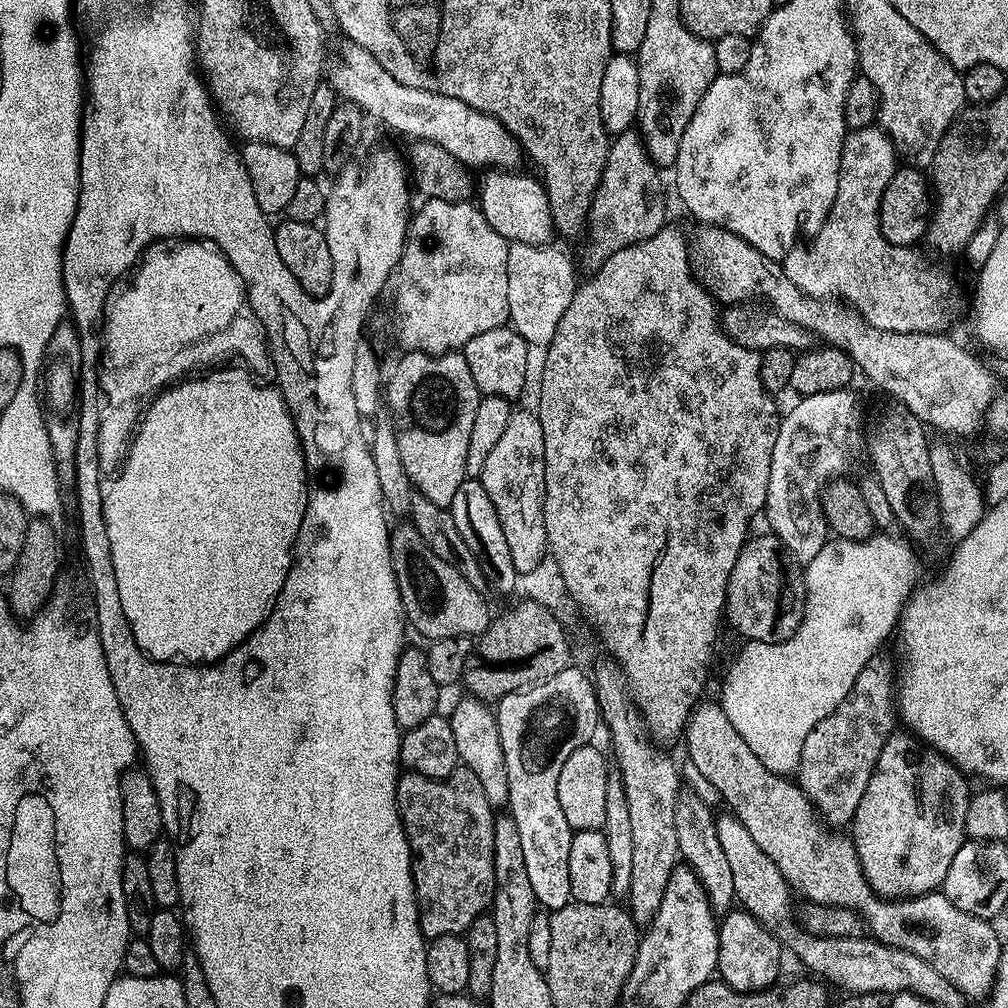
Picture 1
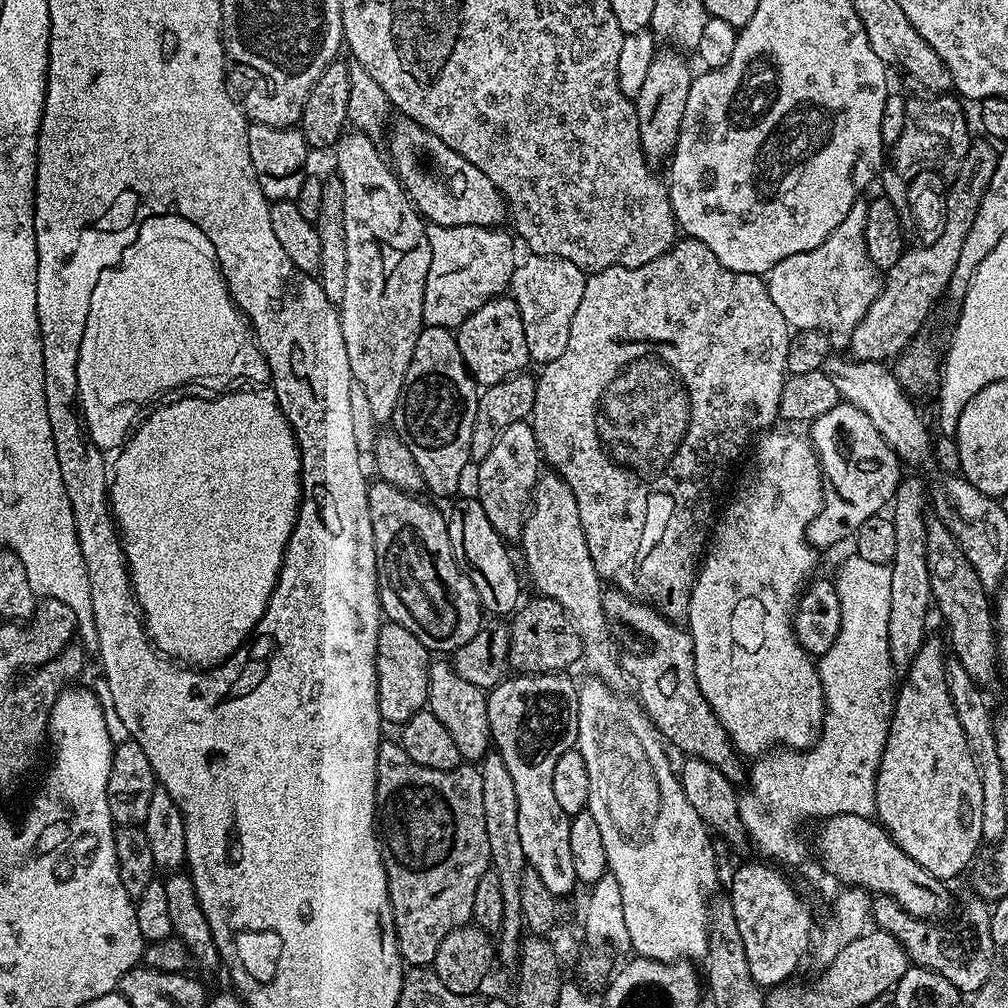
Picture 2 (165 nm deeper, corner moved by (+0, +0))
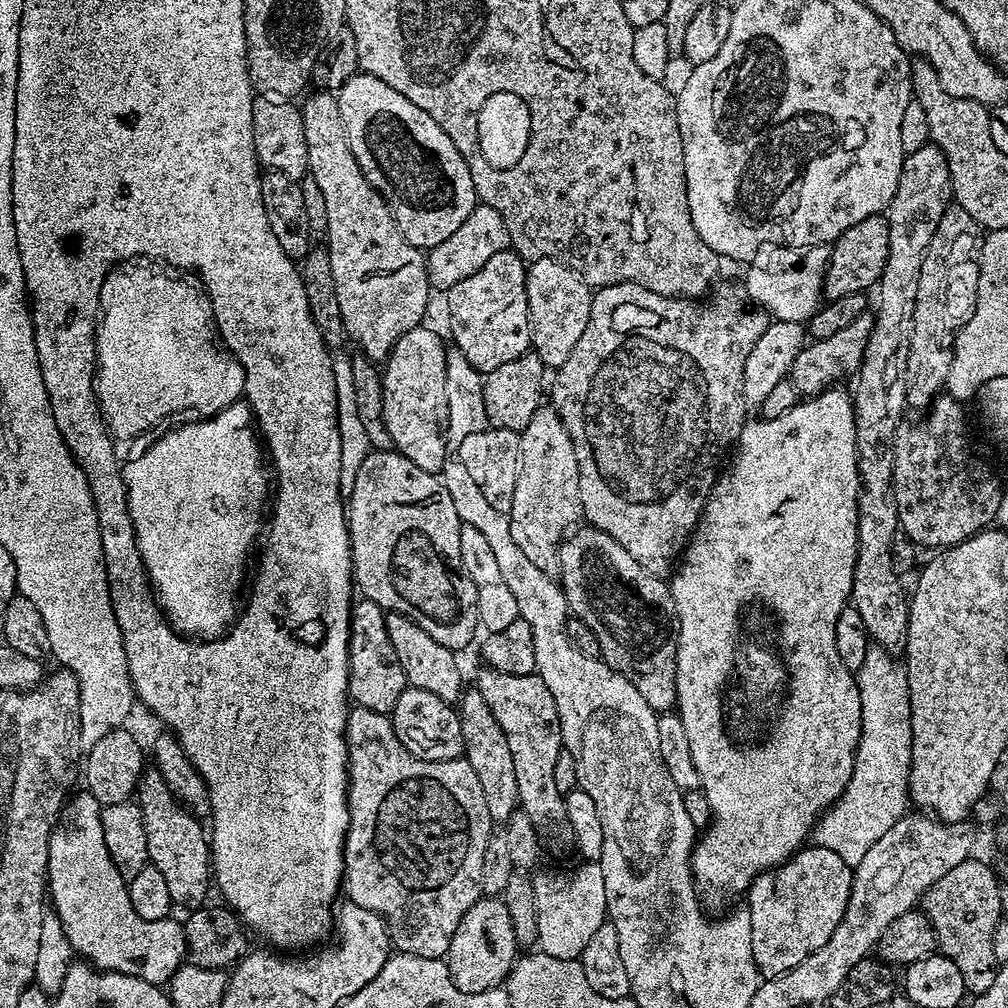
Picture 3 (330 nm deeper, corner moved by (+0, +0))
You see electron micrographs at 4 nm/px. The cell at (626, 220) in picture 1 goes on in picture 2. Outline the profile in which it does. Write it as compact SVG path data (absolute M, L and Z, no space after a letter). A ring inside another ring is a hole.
M676 50L657 51L654 62L650 62L646 82L642 82L642 90L638 90L634 98L642 148L644 155L652 162L667 161L676 150L676 139L682 126L682 114L686 114L686 98L690 98L690 86L694 79L694 71L692 72L684 56L687 55Z

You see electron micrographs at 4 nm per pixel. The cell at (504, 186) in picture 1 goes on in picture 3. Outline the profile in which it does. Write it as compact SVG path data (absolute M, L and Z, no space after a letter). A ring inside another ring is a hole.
M365 72L350 77L338 89L336 101L342 114L342 126L346 130L350 154L354 154L366 182L379 190L387 202L398 230L402 230L402 238L406 238L410 246L421 250L430 250L446 242L446 238L450 238L450 234L454 234L454 230L458 230L458 226L470 218L478 203L474 178L462 154L458 154L458 146L450 142L450 134L446 134L442 126L438 126L438 122L426 114L426 110L418 110L410 98L402 98L402 94L386 86L382 78L374 78Z

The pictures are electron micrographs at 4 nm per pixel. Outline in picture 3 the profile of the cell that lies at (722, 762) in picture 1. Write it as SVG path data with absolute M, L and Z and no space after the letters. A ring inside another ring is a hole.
M591 526L577 527L565 536L560 546L558 583L564 589L569 613L594 630L604 663L627 678L656 713L673 711L676 707L676 655L680 629L671 587L661 577L638 566L624 547L610 538L610 534Z

